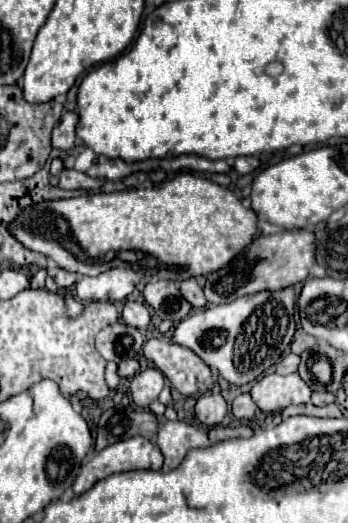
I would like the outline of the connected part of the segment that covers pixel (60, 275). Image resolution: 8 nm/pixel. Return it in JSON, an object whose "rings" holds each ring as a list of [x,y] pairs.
{"rings":[[[58,265],[48,267],[48,273],[54,277],[54,281],[58,283],[58,287],[60,287],[60,289],[72,289],[72,287],[74,287],[74,283],[78,281],[78,275],[76,275],[76,273],[64,271],[64,269],[60,269]]]}

